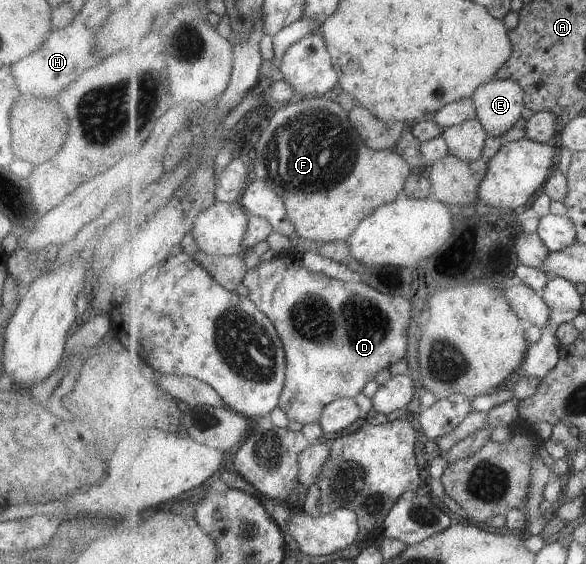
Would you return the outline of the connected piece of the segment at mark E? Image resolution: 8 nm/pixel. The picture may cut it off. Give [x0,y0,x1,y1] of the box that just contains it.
[474,77,525,137]

